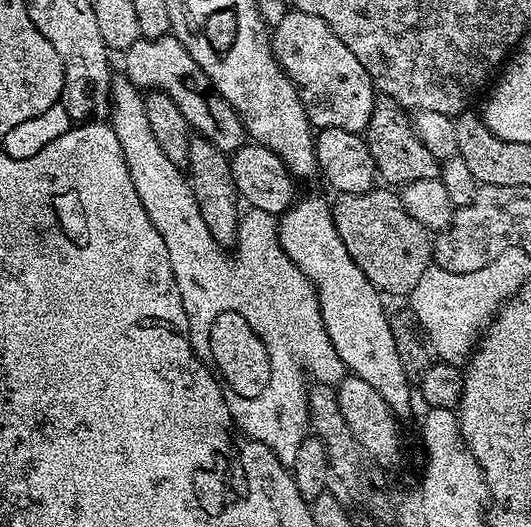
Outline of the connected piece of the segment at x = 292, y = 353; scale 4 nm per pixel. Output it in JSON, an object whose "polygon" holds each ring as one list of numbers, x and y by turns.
{"polygon":[[116,74,112,77,110,123,114,134,118,134,118,146,122,146,122,158,126,158,126,170,130,170,130,182,134,182,134,190,138,193,138,199,142,202,142,210,146,210,150,222,154,222,154,230,158,230,158,234,162,234,162,242,166,242,166,254,170,254,170,270,174,270,174,282,178,286,178,294,182,298,182,306,188,319,188,341,192,343,192,355,197,356,212,371,216,381,220,383,222,398,230,410,233,425,243,435,249,436,251,440,262,442,262,446,269,448,278,458,278,462,285,466,291,466,298,446,302,446,304,437,309,435,310,432,308,423,308,389,310,384,309,381,304,381,304,368,310,375,316,376,312,378,320,382,339,381,346,372,342,358,338,358,338,350,334,350,334,346,330,342,330,334,326,334,326,326,322,322,322,310,318,302,316,287,312,284,312,281,305,278,302,270,298,270,298,266,294,266,294,262,290,262,290,258,282,250,277,217,266,214,262,210,248,208,241,215,236,226,236,242,234,245,236,253,233,256,227,256,224,253,227,251,218,242,214,242,210,230,206,230,206,222,202,219,202,210,198,210,198,202,194,198,192,185,189,184,187,175,182,171,181,165,170,162,170,158,166,158,166,154,163,153,162,146,158,146,158,142,155,141,154,134,150,130,150,121,146,118,144,96,123,74]]}

